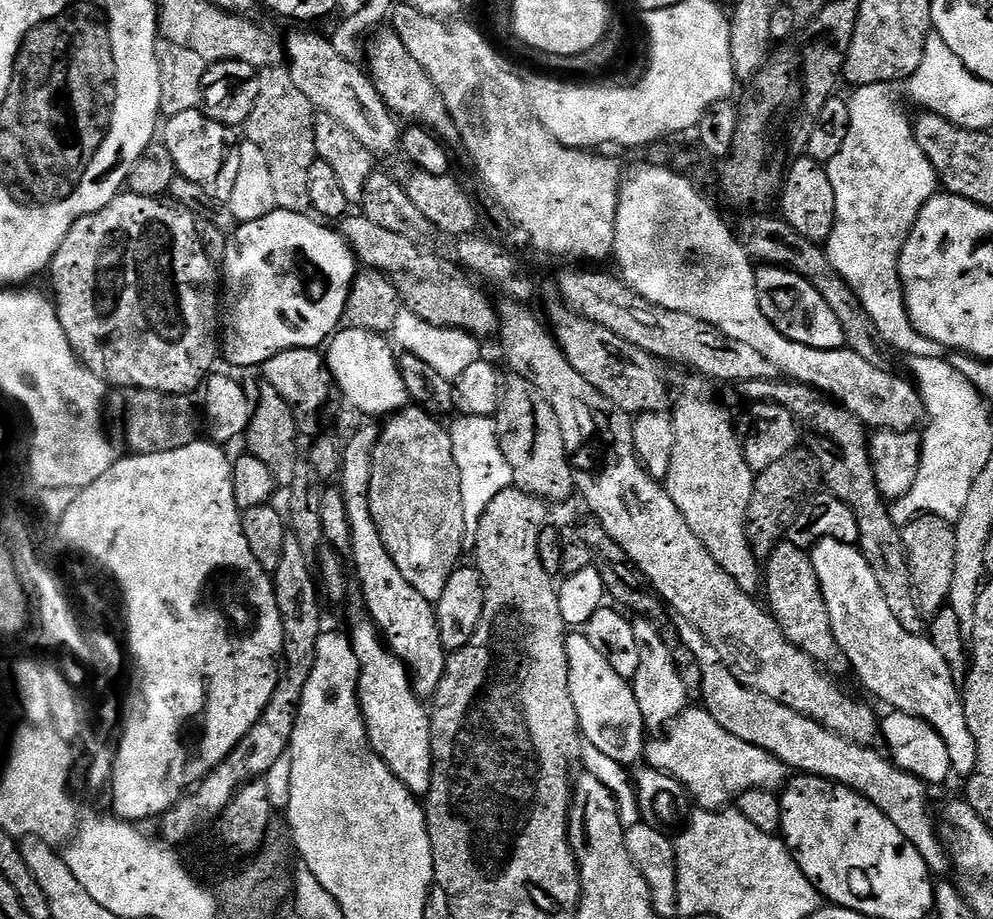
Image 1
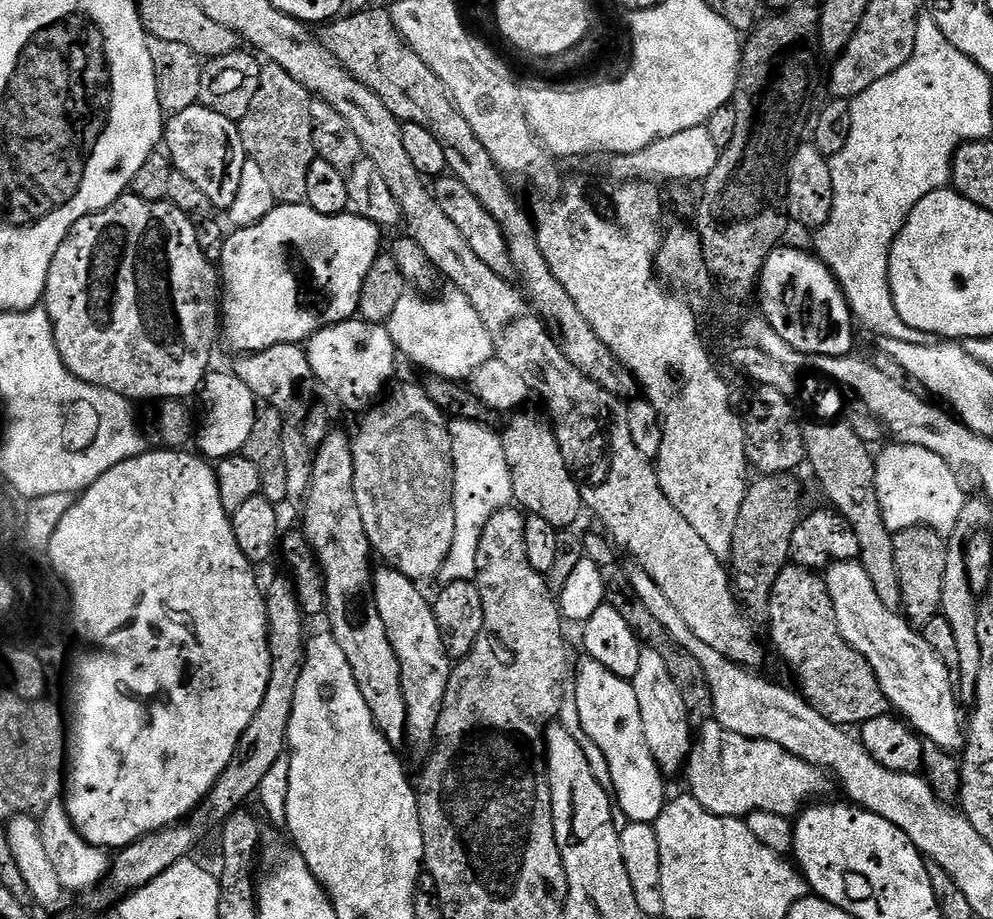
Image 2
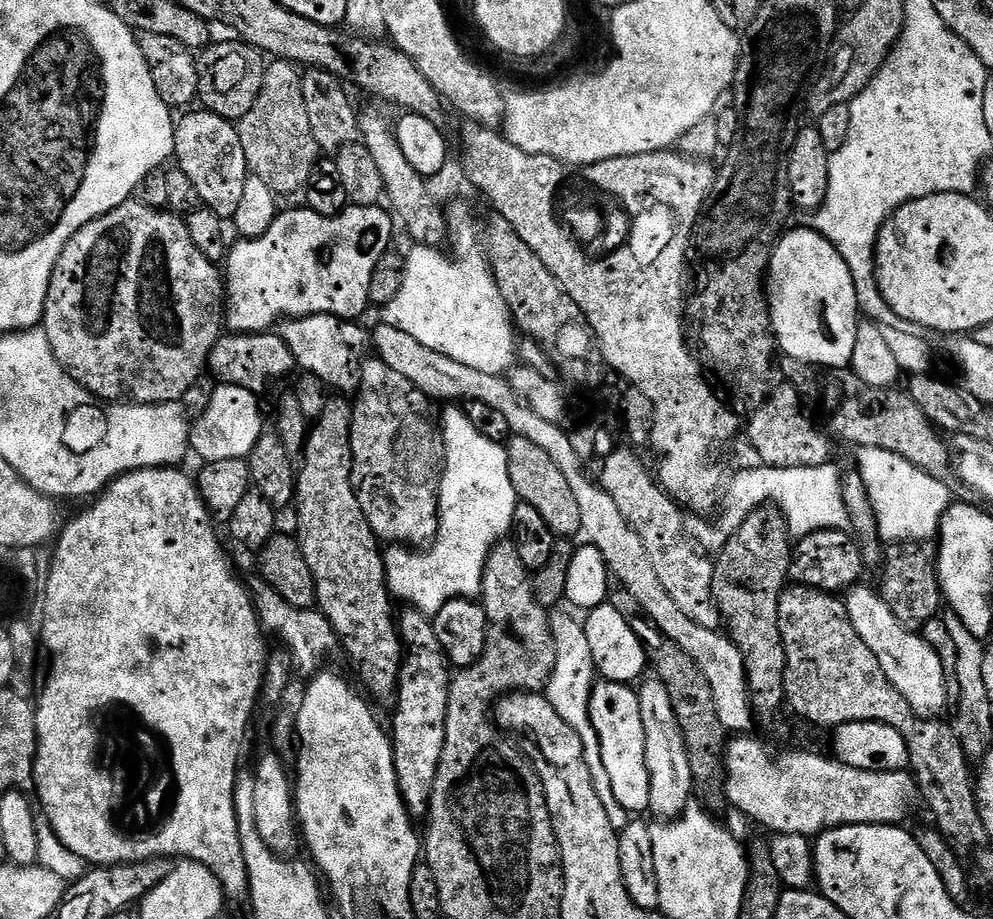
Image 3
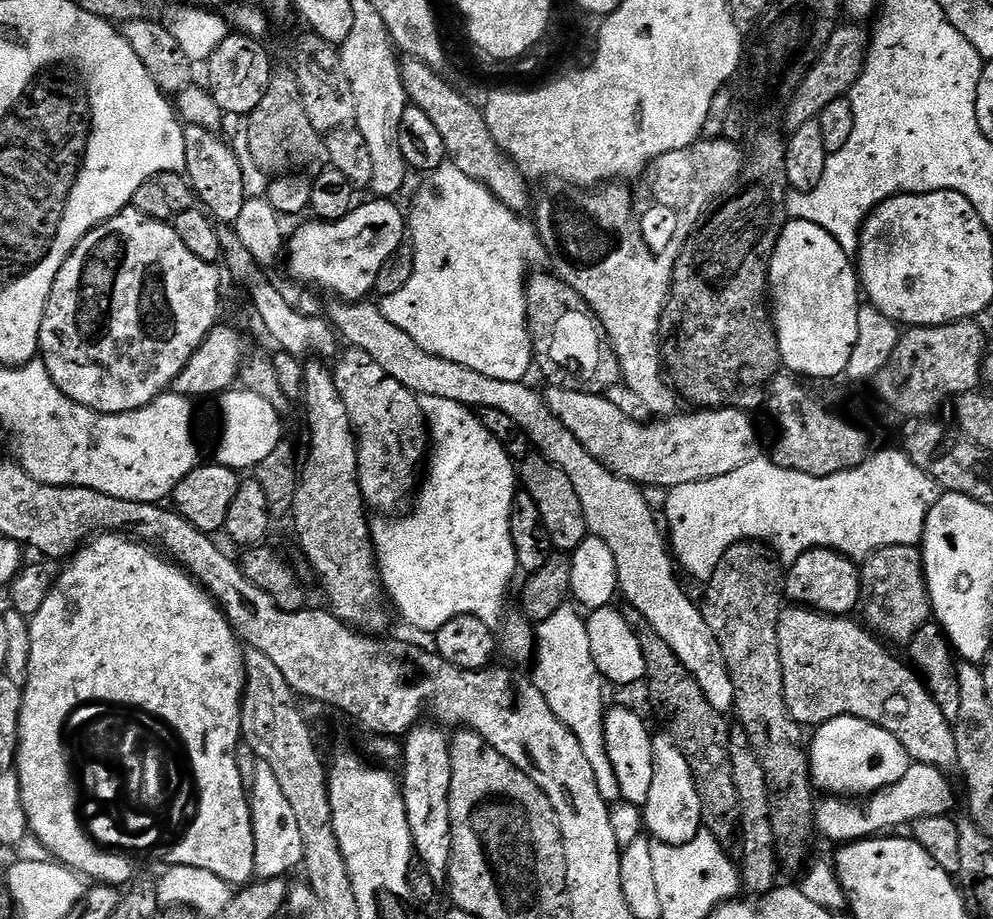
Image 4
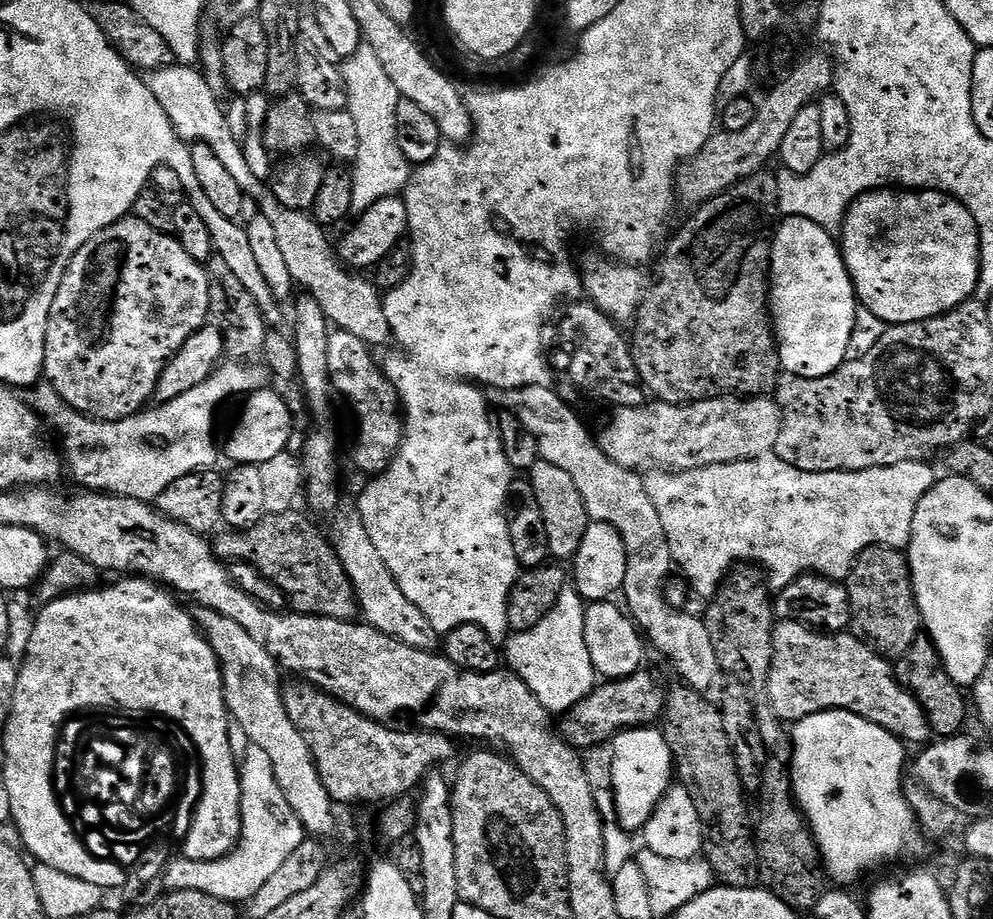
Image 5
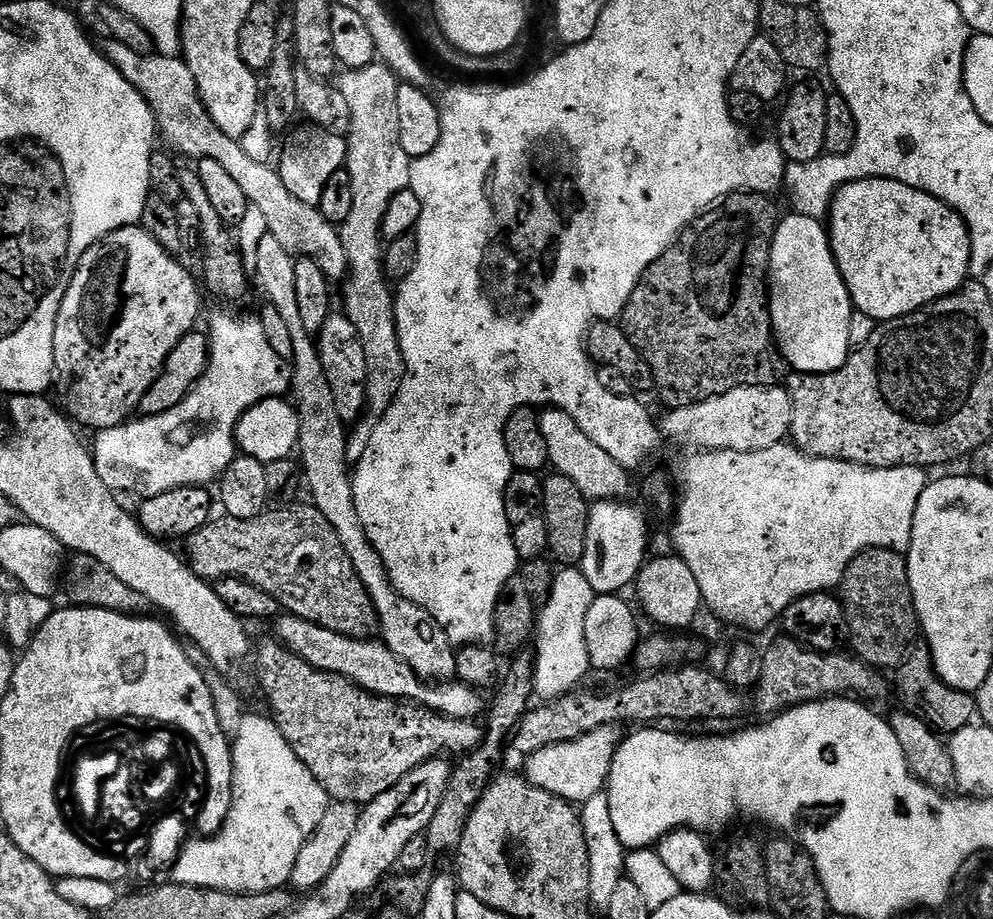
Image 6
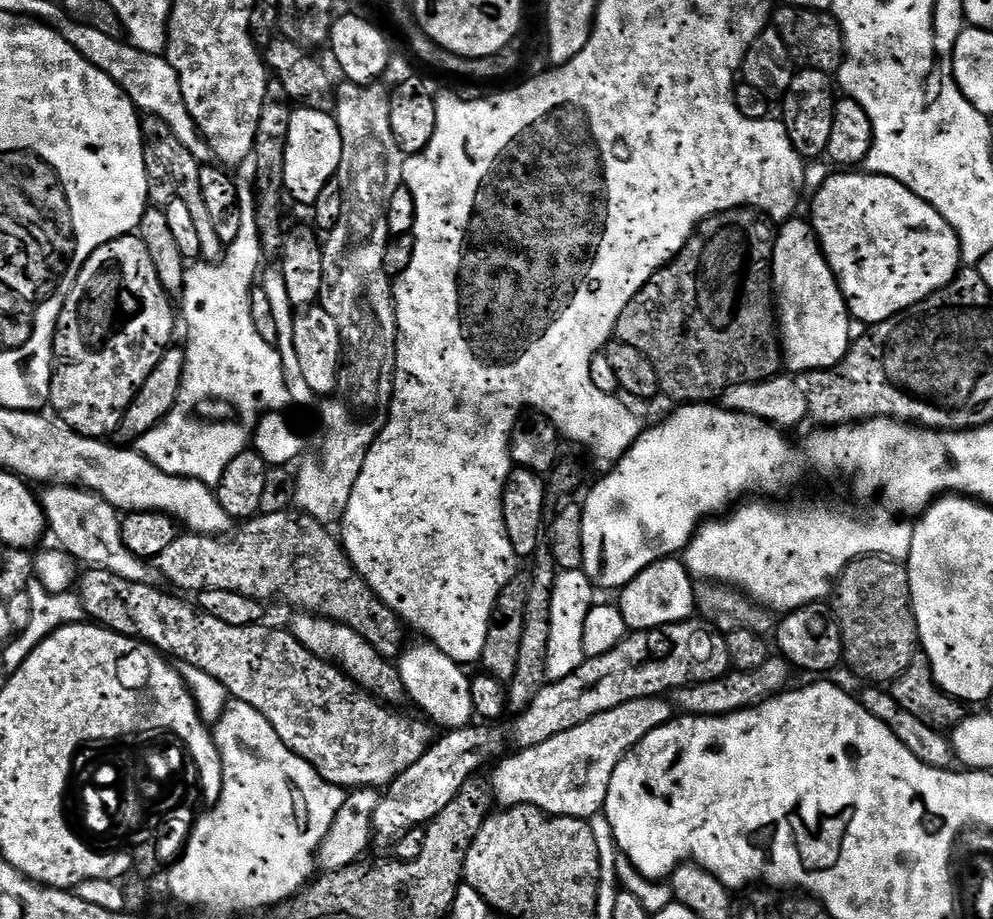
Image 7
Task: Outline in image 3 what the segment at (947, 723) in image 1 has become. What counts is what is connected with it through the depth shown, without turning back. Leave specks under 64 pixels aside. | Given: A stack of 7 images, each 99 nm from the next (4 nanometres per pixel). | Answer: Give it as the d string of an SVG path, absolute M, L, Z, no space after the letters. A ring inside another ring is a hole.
M857 586L848 589L846 603L848 617L858 630L858 638L874 650L874 658L878 658L878 666L886 670L886 678L910 702L912 709L920 716L929 718L943 717L944 707L950 704L950 686L946 682L946 674L942 670L942 662L938 654L924 640L919 631L903 624L900 619L886 606L875 587Z

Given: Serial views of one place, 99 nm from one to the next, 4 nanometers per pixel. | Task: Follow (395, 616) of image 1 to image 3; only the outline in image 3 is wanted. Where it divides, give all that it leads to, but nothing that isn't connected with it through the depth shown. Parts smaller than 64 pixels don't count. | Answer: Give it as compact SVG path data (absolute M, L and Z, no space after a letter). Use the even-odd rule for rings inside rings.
M405 607L404 613L398 616L398 631L406 649L400 666L400 687L396 690L394 711L396 717L390 724L390 739L394 754L394 770L400 797L408 807L408 814L413 818L427 817L430 800L434 794L434 782L438 778L438 762L442 762L442 750L446 746L446 710L448 709L448 686L452 683L453 673L450 671L448 657L444 655L438 642L438 634L434 634L431 619L415 608Z

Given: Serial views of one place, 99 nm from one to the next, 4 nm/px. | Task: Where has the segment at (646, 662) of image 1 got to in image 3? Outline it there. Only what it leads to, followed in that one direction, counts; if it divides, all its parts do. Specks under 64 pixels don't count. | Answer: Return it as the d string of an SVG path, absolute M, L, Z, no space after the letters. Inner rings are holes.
M644 678L639 681L638 706L642 710L642 730L646 730L646 766L650 770L650 809L660 818L681 816L693 803L694 785L690 774L690 758L686 754L686 738L682 726L678 726L678 714L674 714L674 702L670 690L661 680Z

